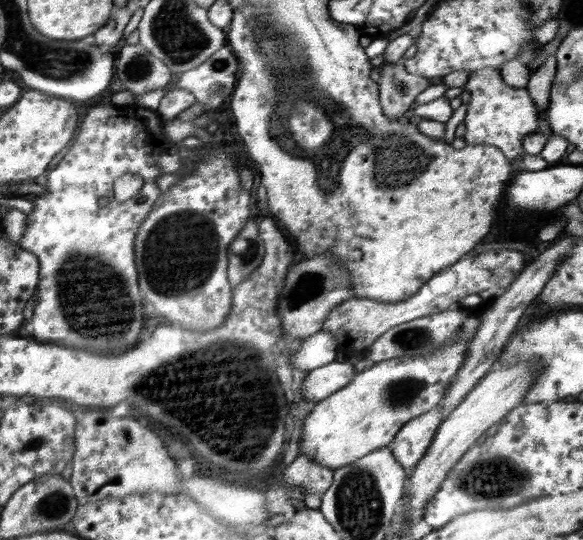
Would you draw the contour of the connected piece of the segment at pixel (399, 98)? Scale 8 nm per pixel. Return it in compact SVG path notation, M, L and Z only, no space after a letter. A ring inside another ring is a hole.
M404 59L399 62L389 62L382 65L379 85L381 86L381 103L384 105L384 114L390 118L403 118L408 108L416 100L416 96L426 90L434 81L417 74L410 74L406 69Z

